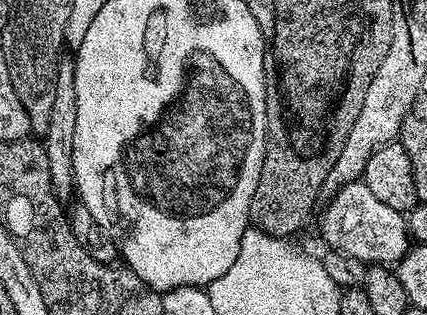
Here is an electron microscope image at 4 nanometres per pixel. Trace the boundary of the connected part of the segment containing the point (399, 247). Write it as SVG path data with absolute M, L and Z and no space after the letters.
M363 181L348 183L332 196L329 208L321 219L321 231L329 247L357 258L366 265L396 265L411 248L411 236L406 216L383 205Z

